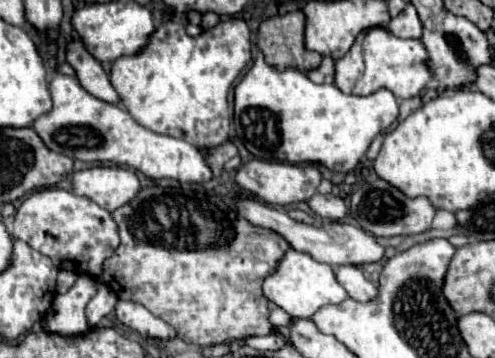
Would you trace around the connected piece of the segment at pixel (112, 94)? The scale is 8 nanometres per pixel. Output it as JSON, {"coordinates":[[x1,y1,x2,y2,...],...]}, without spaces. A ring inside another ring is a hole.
{"coordinates":[[77,38,77,40,71,40,67,44,67,50,65,50,65,56,67,56,67,62,75,68,77,72,77,80,81,82,81,86,85,90,89,90,95,98,101,98,105,102,111,102,111,104,117,104,119,98,117,98,117,92,113,90,105,70,101,68,101,64,85,50,83,42]]}

